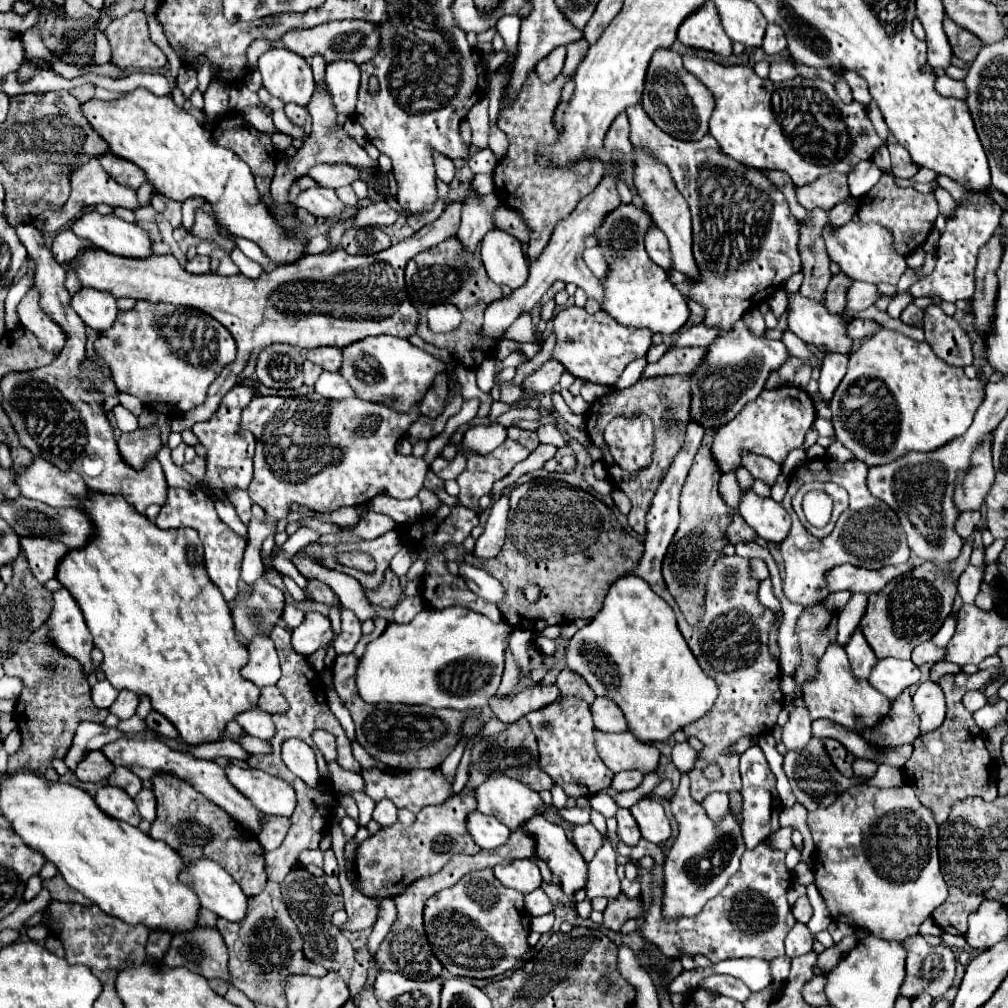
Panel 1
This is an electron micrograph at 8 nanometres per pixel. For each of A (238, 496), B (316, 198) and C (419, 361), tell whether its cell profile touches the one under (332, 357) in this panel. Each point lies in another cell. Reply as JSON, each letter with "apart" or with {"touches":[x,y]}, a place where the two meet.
{"A":"apart","B":"apart","C":{"touches":[341,359]}}

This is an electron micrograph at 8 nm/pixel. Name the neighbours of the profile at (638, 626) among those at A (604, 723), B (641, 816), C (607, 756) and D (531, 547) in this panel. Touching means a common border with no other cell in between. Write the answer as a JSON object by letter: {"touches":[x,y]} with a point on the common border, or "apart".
{"A":{"touches":[619,709]},"B":"apart","C":{"touches":[637,738]},"D":{"touches":[606,593]}}

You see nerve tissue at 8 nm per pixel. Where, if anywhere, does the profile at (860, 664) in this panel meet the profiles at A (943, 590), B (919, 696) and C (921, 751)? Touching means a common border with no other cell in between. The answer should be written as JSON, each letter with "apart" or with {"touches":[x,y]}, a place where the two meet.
{"A":{"touches":[868,643]},"B":"apart","C":"apart"}

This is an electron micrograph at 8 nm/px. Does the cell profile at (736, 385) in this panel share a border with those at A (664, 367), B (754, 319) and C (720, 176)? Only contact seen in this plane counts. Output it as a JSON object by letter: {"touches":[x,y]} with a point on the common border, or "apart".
{"A":{"touches":[700,363]},"B":{"touches":[750,330]},"C":{"touches":[729,330]}}

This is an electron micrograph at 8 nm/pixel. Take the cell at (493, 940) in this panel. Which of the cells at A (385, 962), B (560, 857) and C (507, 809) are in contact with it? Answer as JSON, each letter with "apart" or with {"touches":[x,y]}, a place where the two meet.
{"A":{"touches":[424,907]},"B":"apart","C":"apart"}

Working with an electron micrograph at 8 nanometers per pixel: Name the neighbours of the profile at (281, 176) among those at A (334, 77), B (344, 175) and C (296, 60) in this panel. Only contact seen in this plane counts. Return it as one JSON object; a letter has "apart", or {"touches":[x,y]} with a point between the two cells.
{"A":{"touches":[331,98]},"B":{"touches":[336,163]},"C":{"touches":[311,95]}}

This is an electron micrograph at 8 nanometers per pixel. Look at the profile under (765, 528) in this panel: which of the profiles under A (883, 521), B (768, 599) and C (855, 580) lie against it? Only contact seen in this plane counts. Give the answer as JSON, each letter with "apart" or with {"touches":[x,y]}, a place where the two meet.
{"A":{"touches":[790,521]},"B":"apart","C":"apart"}

